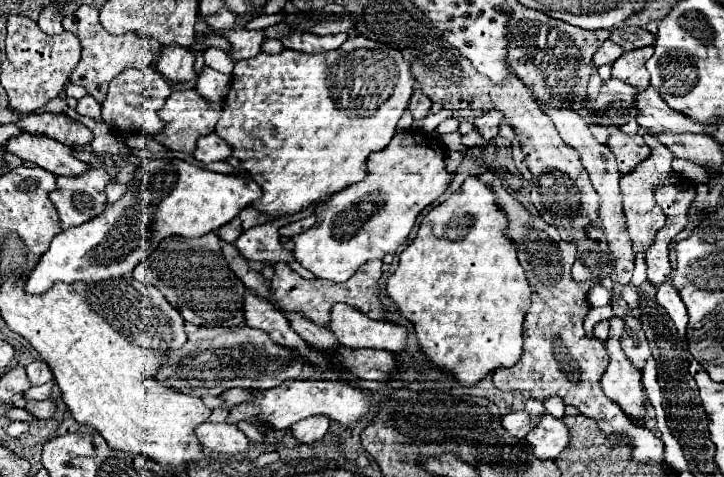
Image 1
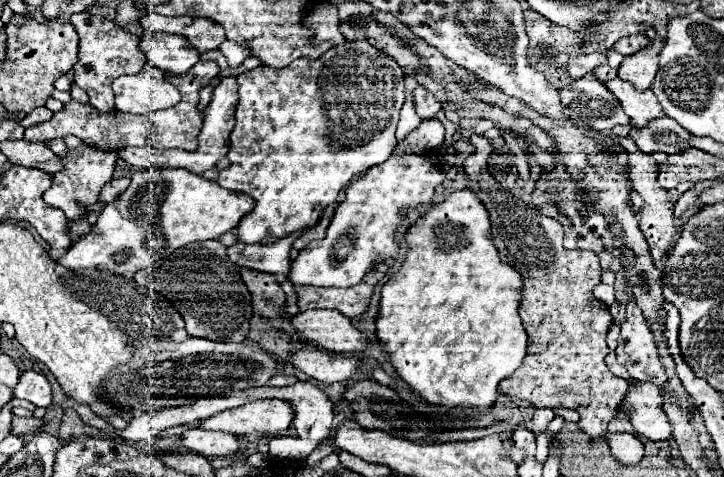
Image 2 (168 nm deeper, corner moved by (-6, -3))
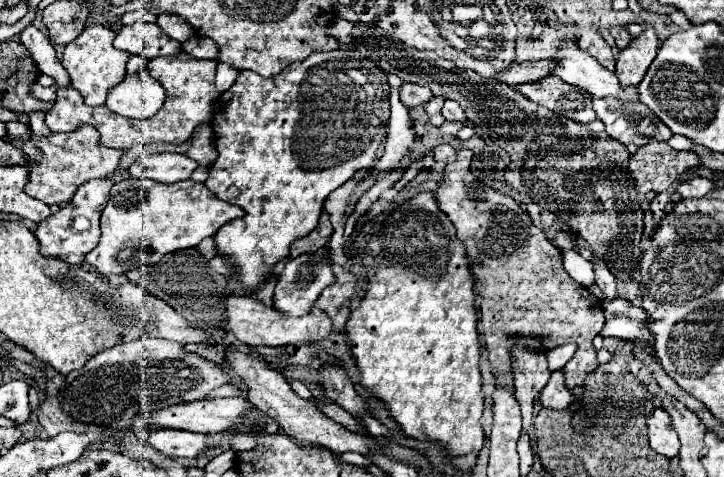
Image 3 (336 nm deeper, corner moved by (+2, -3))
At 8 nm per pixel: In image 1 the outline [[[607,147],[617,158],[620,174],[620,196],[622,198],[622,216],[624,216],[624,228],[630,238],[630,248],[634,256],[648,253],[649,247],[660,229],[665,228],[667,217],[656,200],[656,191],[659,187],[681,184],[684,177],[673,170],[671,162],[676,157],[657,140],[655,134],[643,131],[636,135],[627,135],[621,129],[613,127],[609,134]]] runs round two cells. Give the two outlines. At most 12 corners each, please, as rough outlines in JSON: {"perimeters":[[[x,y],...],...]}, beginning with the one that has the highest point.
{"perimeters":[[[613,127],[607,147],[619,174],[629,173],[651,149],[643,133]],[[643,131],[651,149],[620,174],[624,228],[634,256],[648,253],[667,217],[659,187],[681,184],[676,157]]]}

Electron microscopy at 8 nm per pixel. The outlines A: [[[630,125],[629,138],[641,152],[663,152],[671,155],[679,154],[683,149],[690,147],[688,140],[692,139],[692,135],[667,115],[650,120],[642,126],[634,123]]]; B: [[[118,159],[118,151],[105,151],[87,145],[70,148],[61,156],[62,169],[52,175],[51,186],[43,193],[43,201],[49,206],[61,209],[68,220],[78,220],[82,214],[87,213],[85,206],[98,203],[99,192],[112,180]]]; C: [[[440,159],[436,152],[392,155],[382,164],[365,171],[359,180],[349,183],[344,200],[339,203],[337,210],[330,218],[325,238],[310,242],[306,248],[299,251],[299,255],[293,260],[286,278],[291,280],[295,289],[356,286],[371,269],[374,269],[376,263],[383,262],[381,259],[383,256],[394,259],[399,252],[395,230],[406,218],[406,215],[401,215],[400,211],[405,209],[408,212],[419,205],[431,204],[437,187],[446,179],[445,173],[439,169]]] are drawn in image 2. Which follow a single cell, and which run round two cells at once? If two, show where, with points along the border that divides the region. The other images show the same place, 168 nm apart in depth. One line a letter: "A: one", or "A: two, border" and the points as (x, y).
A: one
B: one
C: one

